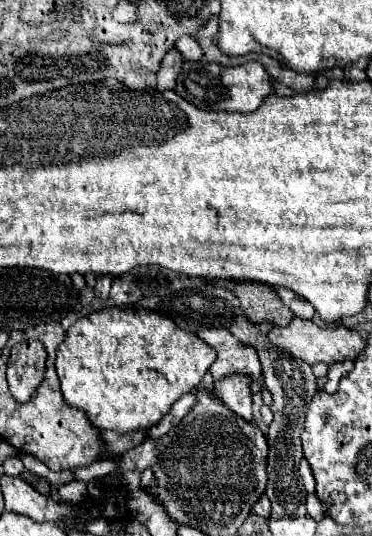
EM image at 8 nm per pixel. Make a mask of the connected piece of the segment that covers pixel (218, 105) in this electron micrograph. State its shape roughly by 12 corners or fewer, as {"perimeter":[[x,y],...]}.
{"perimeter":[[185,61],[175,93],[205,111],[255,111],[273,93],[259,61]]}

